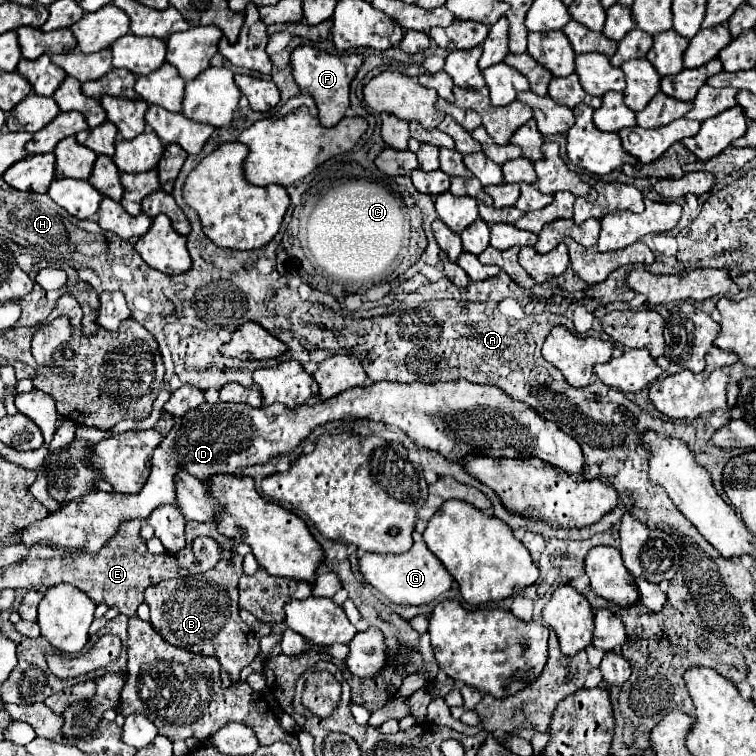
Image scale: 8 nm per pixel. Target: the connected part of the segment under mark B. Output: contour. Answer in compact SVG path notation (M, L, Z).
M187 523L187 541L193 541L201 535L213 537L224 549L219 563L197 577L177 577L151 585L145 591L145 603L151 611L153 629L161 637L165 637L167 643L183 647L191 653L217 657L217 661L229 671L229 675L239 681L239 673L243 671L243 667L247 667L261 653L261 649L259 637L255 637L251 627L243 623L237 613L237 581L243 575L243 557L233 554L230 548L225 548L230 539L219 535L216 529L215 523Z

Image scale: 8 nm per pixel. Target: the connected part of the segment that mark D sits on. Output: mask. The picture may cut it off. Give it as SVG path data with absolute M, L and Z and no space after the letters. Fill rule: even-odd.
M375 381L369 387L355 387L347 389L327 401L319 401L315 405L301 405L295 409L289 409L281 403L269 405L269 407L251 407L247 403L201 403L197 409L187 411L183 417L179 417L173 425L173 429L163 437L159 447L153 451L151 459L151 475L143 489L137 495L121 495L121 493L89 493L87 497L81 497L79 501L71 501L65 507L61 507L55 513L49 513L43 521L35 521L27 525L21 531L21 543L25 547L33 545L49 545L59 547L67 551L87 551L97 553L119 529L119 523L129 519L147 519L153 509L159 505L173 505L175 503L175 469L185 469L199 481L207 483L213 475L235 475L237 469L267 463L271 457L293 451L317 425L325 425L327 421L337 419L371 419L381 421L385 425L397 425L401 431L405 431L419 447L433 449L441 453L449 461L463 463L467 455L485 455L485 457L509 457L509 459L529 459L539 457L547 461L549 465L563 469L565 473L579 477L583 473L583 453L579 443L573 437L567 437L553 421L541 419L529 405L523 405L521 401L511 399L507 393L503 393L499 387L489 385L475 385L469 381L447 381L447 383L391 383L391 381Z

